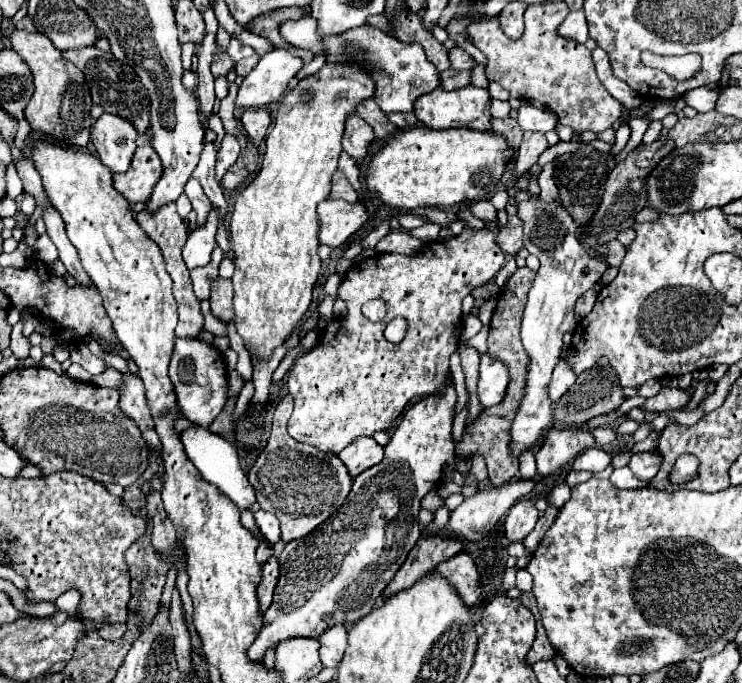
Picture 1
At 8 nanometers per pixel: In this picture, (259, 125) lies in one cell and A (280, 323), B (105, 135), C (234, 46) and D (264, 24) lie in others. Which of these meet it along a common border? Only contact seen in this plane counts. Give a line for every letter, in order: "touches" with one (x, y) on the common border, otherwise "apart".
A: touches (267, 131)
B: apart
C: apart
D: apart

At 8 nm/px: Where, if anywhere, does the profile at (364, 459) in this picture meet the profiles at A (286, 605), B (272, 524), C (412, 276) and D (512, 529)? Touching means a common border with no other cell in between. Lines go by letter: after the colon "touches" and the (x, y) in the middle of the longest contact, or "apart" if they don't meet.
A: touches (373, 465)
B: apart
C: touches (354, 439)
D: apart

